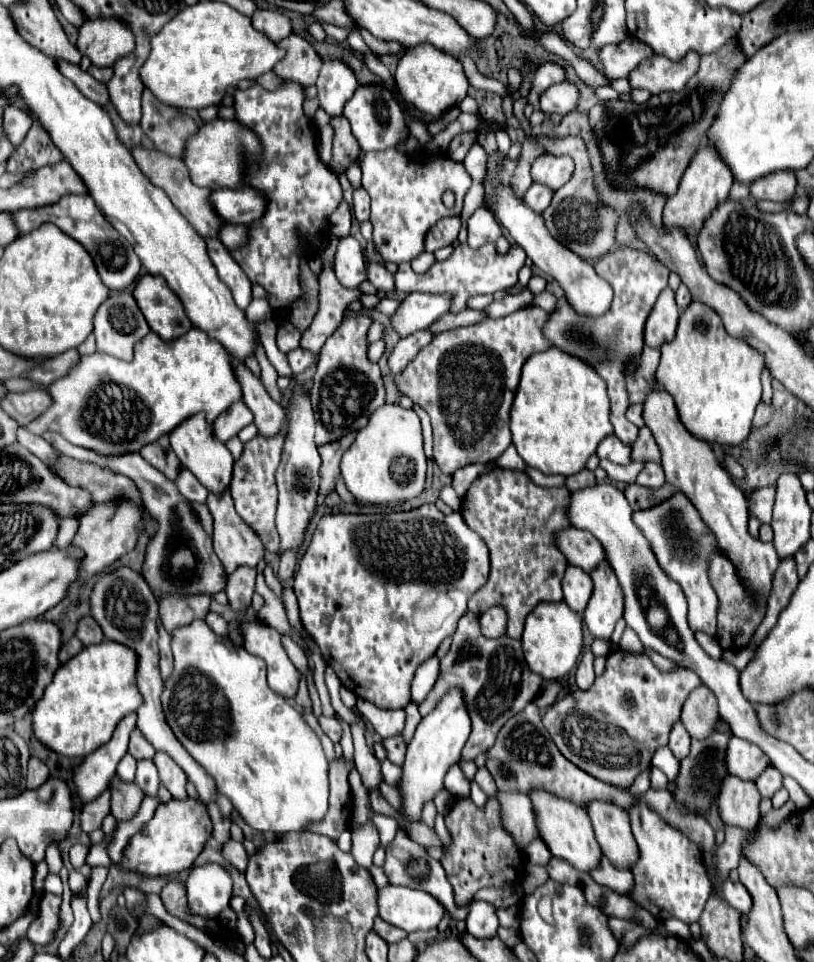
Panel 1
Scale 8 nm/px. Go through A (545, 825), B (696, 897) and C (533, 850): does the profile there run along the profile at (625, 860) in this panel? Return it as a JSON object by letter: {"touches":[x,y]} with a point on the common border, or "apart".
{"A":{"touches":[594,833]},"B":{"touches":[634,839]},"C":"apart"}

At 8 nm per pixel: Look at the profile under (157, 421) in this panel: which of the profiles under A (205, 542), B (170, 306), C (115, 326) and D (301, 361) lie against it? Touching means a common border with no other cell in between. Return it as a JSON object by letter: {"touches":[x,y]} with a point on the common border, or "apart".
{"A":{"touches":[87,448]},"B":{"touches":[170,339]},"C":{"touches":[122,359]},"D":"apart"}

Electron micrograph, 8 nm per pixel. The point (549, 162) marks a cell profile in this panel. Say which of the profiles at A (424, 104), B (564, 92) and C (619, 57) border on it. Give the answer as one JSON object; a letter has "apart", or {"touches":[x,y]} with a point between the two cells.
{"A":"apart","B":"apart","C":"apart"}

